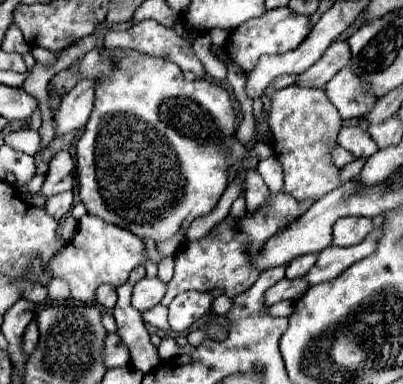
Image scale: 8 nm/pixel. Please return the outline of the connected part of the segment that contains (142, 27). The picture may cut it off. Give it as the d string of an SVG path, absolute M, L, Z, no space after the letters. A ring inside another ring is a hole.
M145 19L133 25L129 31L107 31L103 45L107 49L127 47L155 57L169 59L181 67L181 71L193 71L195 77L205 77L205 67L197 59L191 43L179 37L173 29L163 27L153 19Z

